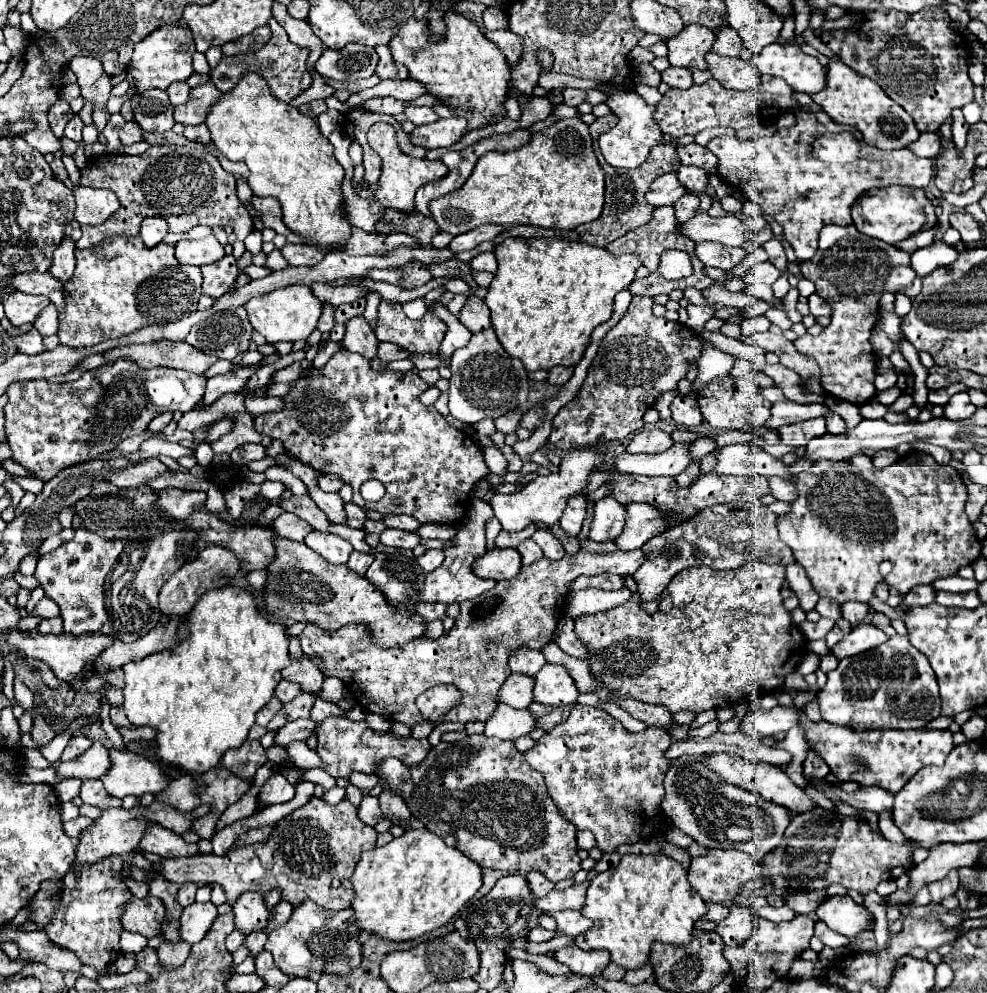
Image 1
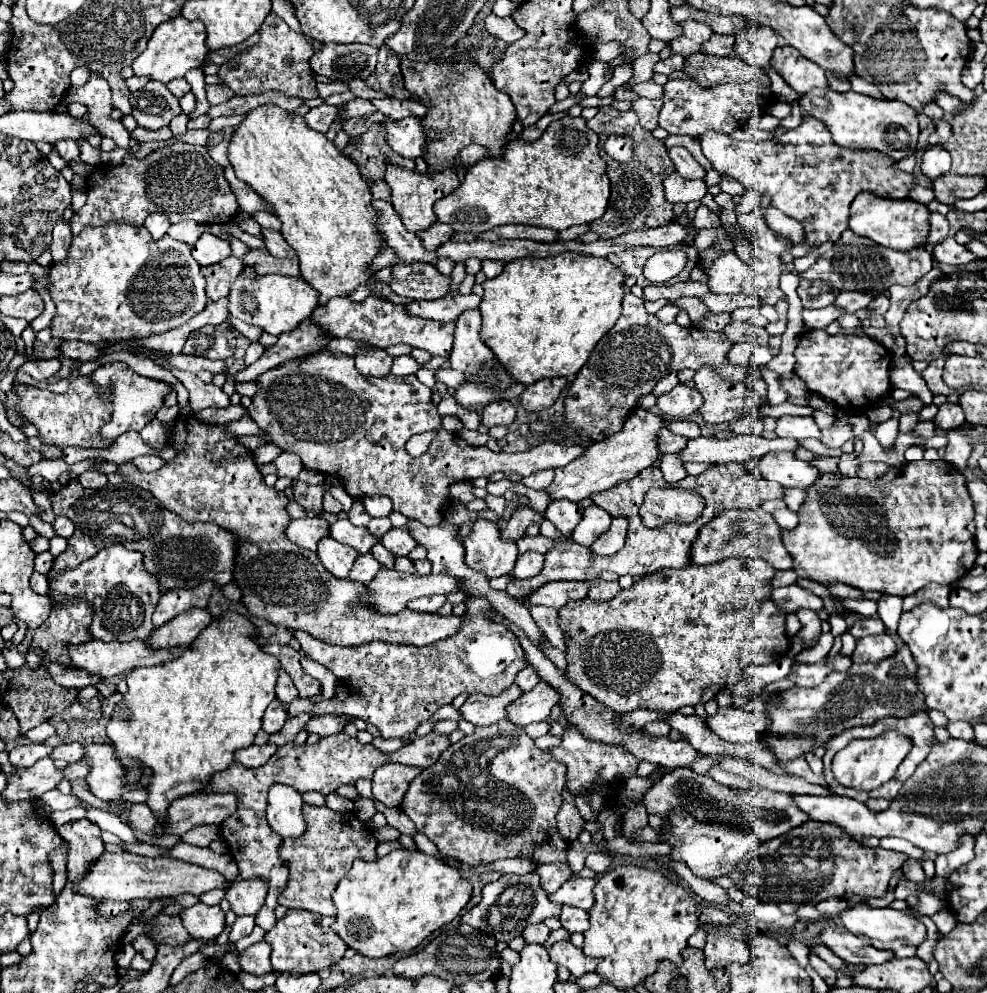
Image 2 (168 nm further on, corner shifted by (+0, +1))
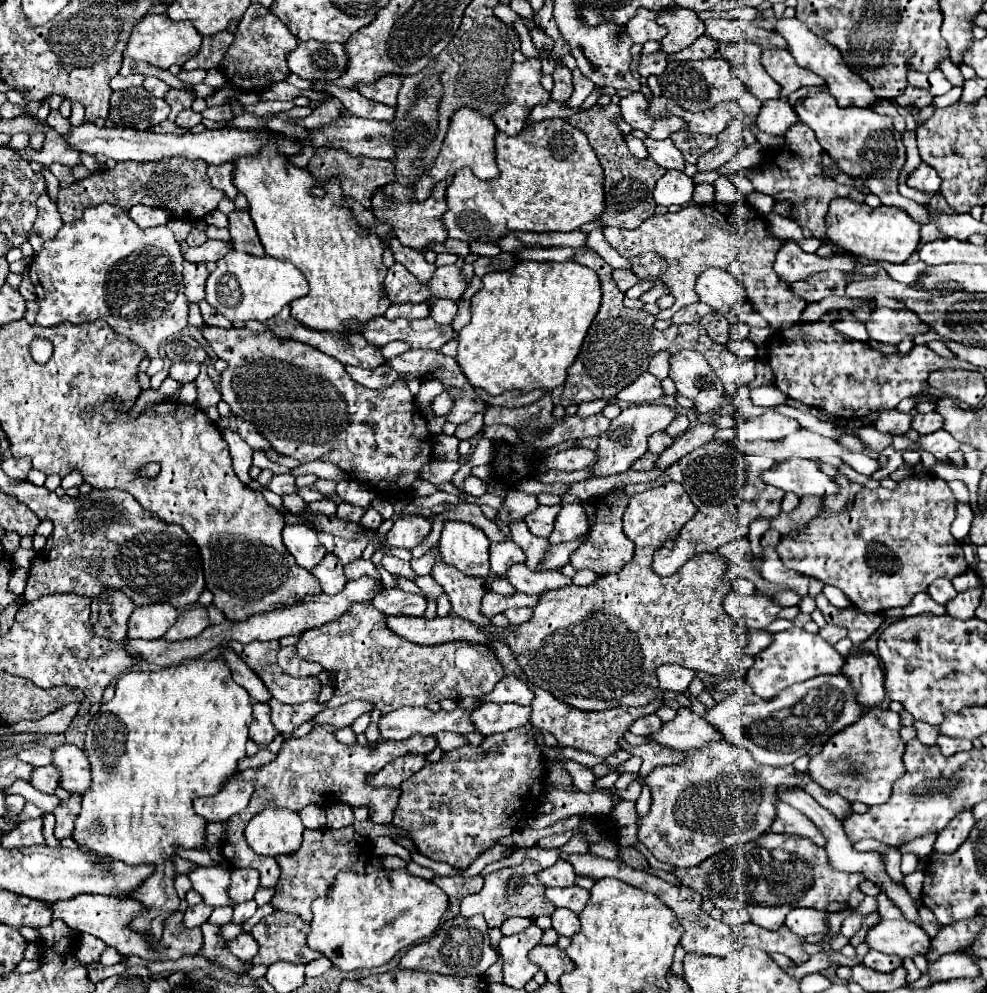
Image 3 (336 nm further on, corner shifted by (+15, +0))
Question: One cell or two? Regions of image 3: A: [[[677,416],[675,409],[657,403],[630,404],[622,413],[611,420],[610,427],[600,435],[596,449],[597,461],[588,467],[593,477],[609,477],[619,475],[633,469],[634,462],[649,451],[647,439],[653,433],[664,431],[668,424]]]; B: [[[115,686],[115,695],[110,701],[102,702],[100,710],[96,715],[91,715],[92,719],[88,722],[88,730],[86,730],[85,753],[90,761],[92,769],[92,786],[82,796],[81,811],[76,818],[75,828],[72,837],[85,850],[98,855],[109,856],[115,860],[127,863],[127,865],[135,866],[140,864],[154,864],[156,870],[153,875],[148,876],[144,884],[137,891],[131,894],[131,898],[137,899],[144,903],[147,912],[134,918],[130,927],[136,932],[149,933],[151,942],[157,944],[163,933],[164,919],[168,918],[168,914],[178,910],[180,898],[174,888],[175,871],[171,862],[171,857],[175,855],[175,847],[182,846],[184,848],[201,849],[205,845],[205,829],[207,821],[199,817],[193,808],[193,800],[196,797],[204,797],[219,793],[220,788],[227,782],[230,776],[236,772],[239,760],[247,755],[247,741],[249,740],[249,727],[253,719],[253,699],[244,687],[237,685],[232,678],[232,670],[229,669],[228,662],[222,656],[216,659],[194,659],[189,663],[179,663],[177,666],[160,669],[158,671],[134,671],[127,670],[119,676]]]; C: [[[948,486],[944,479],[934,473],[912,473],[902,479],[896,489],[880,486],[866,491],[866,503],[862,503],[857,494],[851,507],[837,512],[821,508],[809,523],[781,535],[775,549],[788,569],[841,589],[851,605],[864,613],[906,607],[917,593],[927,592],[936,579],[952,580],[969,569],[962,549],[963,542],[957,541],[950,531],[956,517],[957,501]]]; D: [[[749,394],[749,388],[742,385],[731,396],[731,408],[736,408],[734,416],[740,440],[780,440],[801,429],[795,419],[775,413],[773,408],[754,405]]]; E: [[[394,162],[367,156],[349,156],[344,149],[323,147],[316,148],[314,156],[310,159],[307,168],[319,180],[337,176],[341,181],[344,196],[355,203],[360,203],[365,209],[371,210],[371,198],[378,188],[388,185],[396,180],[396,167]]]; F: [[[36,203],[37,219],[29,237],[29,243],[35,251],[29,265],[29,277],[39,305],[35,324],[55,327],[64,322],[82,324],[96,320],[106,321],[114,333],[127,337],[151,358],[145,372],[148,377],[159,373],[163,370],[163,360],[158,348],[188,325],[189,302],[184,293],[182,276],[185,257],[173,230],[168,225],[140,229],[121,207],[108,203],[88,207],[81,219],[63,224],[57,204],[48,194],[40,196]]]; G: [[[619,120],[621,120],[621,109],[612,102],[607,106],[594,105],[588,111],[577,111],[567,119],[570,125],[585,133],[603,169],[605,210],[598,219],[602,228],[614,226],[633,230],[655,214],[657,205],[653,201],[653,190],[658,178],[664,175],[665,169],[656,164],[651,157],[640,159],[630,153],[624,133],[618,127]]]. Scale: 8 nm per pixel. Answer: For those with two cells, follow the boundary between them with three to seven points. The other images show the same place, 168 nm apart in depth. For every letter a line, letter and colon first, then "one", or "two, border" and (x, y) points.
A: one
B: one
C: one
D: two, border (772, 410), (768, 409), (762, 414), (755, 416), (743, 415), (739, 412), (735, 413)
E: one
F: two, border (62, 223), (56, 233), (42, 244), (37, 254)
G: one

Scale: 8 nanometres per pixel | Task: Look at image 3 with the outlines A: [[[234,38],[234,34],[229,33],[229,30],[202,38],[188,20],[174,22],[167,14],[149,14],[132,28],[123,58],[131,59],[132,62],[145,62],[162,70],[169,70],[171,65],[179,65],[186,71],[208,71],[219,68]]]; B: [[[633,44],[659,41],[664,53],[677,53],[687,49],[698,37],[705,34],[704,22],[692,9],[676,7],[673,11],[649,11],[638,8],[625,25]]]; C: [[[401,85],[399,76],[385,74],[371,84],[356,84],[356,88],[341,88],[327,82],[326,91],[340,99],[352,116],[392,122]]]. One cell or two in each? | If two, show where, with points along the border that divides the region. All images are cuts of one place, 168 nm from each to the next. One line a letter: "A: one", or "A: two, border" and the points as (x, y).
A: two, border (203, 38), (197, 51), (181, 66)
B: two, border (658, 13), (656, 21), (666, 30), (664, 36), (659, 41)
C: two, border (355, 89), (369, 99), (394, 107)

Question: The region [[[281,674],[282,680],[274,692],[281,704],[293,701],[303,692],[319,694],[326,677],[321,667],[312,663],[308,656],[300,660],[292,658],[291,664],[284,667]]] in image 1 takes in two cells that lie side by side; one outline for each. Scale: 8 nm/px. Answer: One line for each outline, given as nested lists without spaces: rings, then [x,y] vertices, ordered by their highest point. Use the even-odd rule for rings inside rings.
[[[304,656],[300,660],[292,658],[291,664],[284,667],[281,674],[282,680],[298,684],[304,692],[317,694],[321,691],[323,680],[326,677],[321,667],[312,663],[308,656]]]
[[[281,680],[277,684],[274,696],[277,697],[281,704],[284,704],[293,701],[297,696],[302,695],[303,692],[298,684],[292,683],[292,681]]]

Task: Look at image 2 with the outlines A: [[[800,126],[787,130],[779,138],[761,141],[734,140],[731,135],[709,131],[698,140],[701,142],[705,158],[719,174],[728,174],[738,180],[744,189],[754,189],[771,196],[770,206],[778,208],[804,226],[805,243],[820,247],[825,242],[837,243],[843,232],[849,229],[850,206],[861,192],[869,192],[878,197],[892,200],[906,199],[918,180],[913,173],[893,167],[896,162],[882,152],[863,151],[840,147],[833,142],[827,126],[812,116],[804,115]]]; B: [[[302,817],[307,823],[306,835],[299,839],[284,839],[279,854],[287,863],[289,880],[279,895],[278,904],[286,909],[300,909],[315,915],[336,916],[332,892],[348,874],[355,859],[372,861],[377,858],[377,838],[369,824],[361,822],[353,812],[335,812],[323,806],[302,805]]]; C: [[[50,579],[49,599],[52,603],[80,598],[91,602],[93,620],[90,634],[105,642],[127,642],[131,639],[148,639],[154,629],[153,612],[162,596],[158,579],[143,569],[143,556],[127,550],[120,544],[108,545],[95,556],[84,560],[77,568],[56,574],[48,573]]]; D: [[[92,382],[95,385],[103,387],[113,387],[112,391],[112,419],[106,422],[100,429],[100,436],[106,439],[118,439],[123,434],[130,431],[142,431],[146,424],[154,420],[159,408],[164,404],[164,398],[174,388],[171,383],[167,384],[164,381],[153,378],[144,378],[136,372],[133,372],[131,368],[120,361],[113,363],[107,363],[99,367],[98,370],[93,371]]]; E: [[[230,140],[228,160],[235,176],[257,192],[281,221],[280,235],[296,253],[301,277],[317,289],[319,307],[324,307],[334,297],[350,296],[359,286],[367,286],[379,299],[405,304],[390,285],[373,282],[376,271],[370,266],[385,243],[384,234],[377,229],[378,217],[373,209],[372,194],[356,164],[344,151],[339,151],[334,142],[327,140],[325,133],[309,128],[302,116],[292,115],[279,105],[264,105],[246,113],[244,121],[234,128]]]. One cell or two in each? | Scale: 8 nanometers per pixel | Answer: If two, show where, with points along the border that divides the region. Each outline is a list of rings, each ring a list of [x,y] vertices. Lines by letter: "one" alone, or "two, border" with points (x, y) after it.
A: one
B: one
C: one
D: one
E: one

